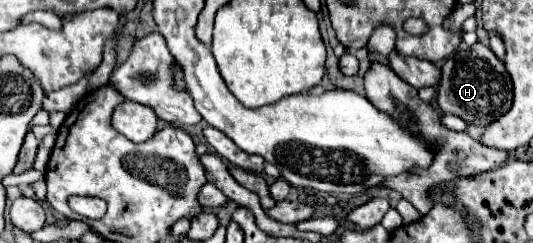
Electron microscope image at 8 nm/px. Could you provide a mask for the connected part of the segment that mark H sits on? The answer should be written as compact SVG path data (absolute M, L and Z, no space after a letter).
M476 42L468 50L458 50L442 66L442 82L438 86L438 106L444 114L454 114L470 124L488 126L508 112L512 106L512 80L504 68L504 62L496 54Z

